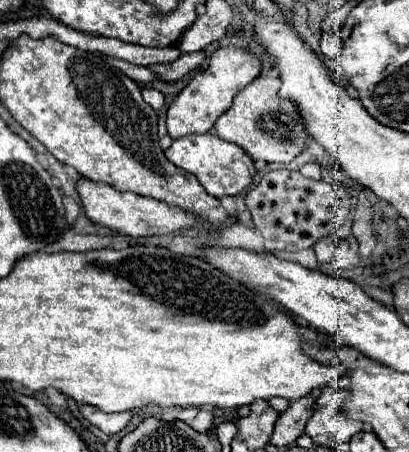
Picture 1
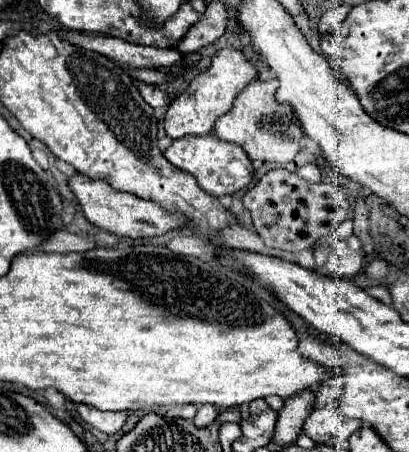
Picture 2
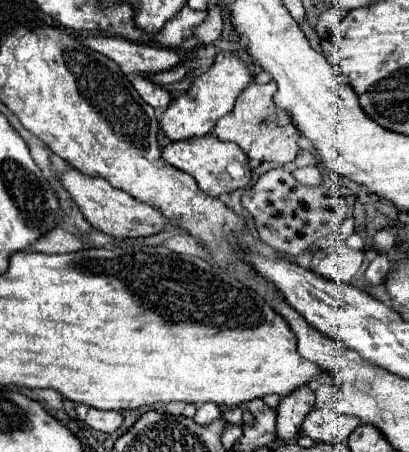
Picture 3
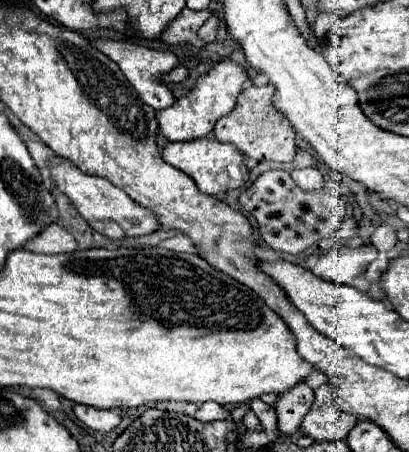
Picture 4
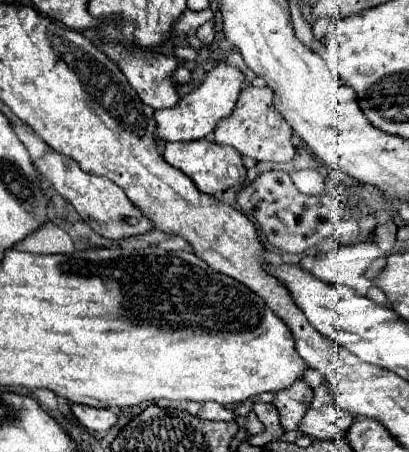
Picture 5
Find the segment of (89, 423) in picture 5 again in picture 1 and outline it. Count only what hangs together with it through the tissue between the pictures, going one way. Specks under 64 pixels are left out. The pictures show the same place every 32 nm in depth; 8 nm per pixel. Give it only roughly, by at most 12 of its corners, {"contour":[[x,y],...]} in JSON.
{"contour":[[80,406],[82,416],[106,434],[118,434],[132,412],[108,414]]}

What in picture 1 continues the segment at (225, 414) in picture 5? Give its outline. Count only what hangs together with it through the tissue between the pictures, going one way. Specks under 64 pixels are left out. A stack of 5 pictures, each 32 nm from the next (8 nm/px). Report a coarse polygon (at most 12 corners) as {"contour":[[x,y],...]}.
{"contour":[[200,408],[192,428],[206,432],[214,422],[212,408]]}

